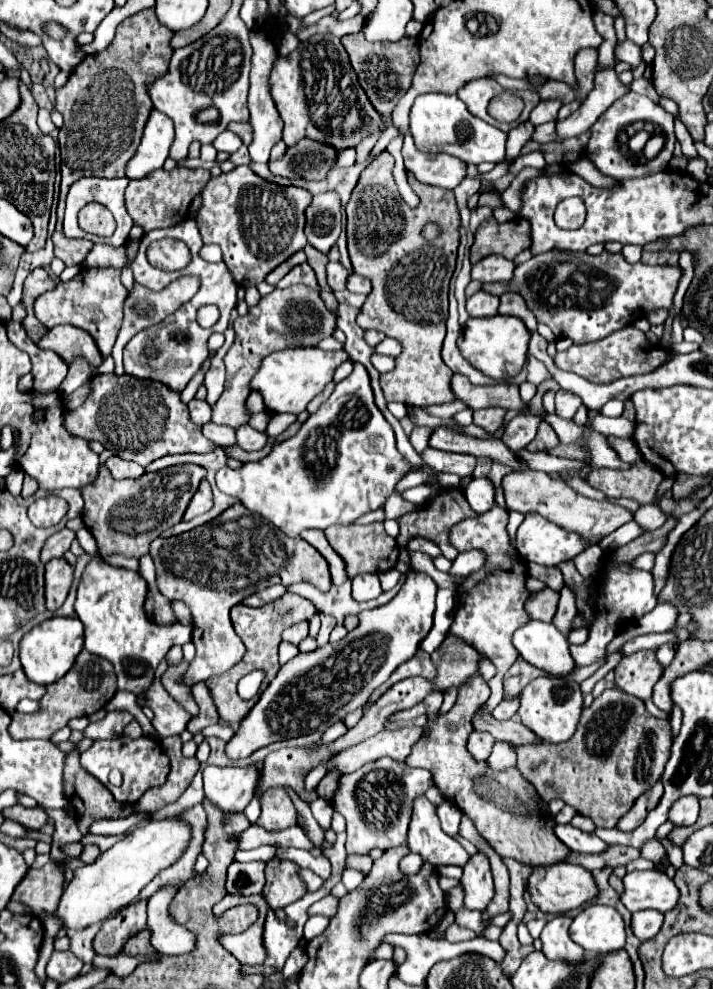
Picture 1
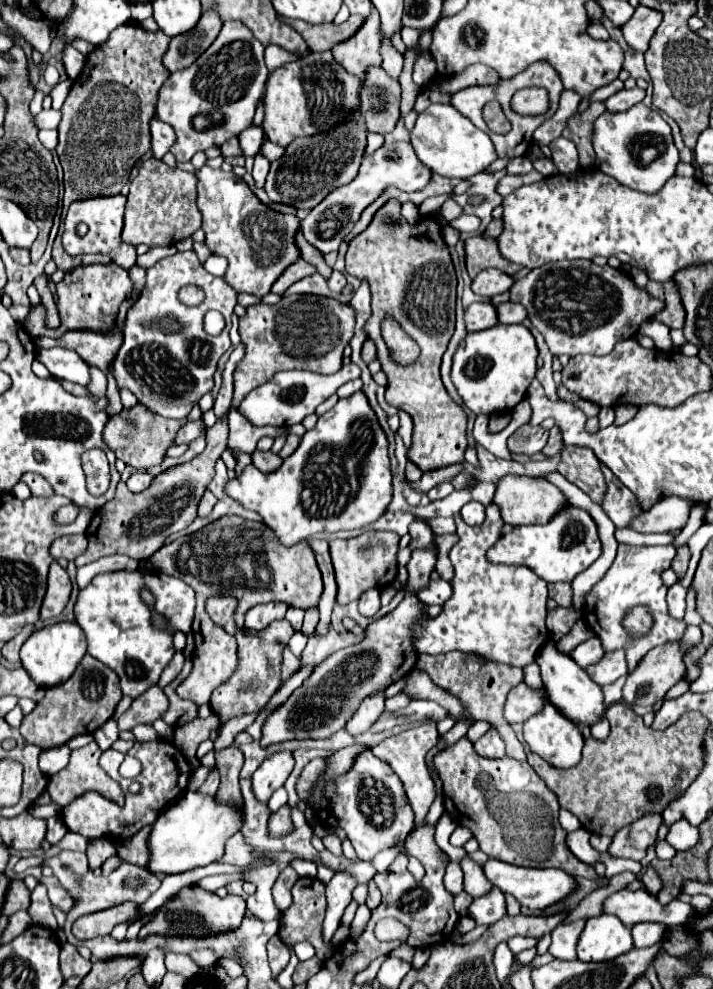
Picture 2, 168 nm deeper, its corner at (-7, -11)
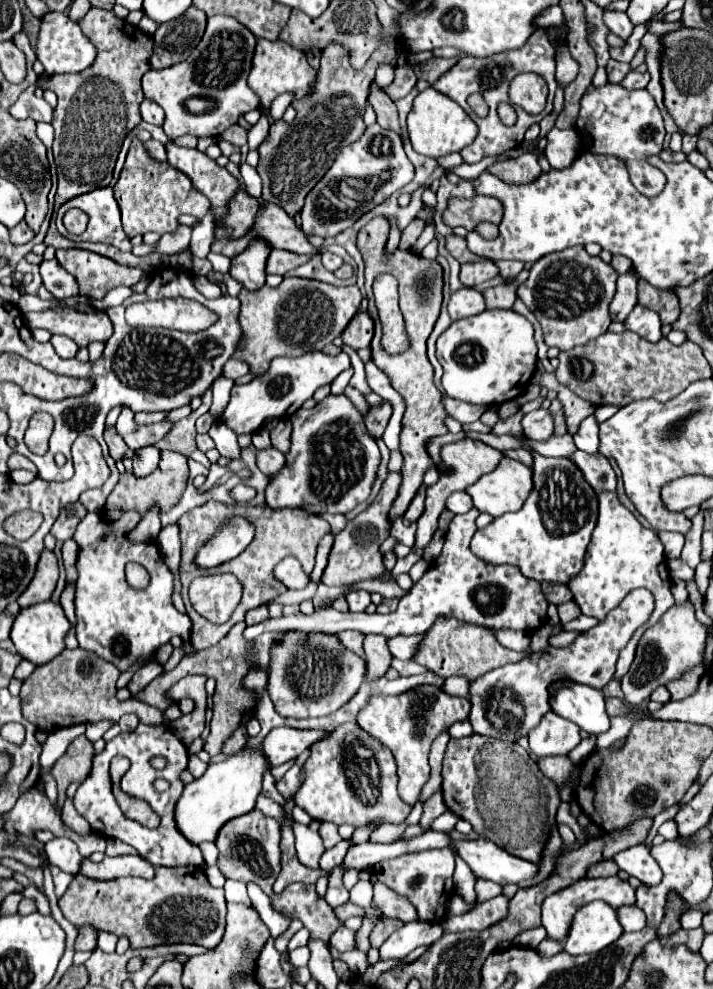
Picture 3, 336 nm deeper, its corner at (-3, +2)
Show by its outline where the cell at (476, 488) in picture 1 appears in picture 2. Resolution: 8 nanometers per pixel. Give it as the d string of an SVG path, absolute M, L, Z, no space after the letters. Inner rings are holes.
M468 501L460 509L460 515L468 525L482 525L484 517L486 517L486 507L480 501Z

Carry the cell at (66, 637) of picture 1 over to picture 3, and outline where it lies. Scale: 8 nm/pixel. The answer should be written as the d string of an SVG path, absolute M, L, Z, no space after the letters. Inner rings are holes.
M52 600L34 604L34 608L24 608L18 612L14 618L12 630L10 630L10 640L14 642L18 654L30 662L46 664L54 656L58 656L64 650L64 636L70 630L70 622L64 616L64 610L60 604L54 604Z

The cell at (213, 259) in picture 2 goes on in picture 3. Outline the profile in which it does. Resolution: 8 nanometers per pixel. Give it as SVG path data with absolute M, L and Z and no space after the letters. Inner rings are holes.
M210 252L210 254L208 254L208 260L210 260L210 264L214 266L216 272L228 274L228 270L230 270L230 258L226 258L226 256L222 256L222 254Z

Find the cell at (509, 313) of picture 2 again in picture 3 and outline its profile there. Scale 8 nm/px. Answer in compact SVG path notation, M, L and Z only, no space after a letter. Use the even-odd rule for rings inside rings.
M502 284L496 288L486 288L482 292L486 308L512 308L516 300L516 286L514 284Z

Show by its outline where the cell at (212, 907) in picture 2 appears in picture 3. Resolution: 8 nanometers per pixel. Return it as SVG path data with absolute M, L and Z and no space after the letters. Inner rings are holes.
M156 868L152 880L121 877L110 881L74 876L66 894L58 900L62 914L74 924L94 924L98 930L128 936L130 948L150 948L160 944L198 944L214 948L226 926L224 890L210 886L202 868Z

